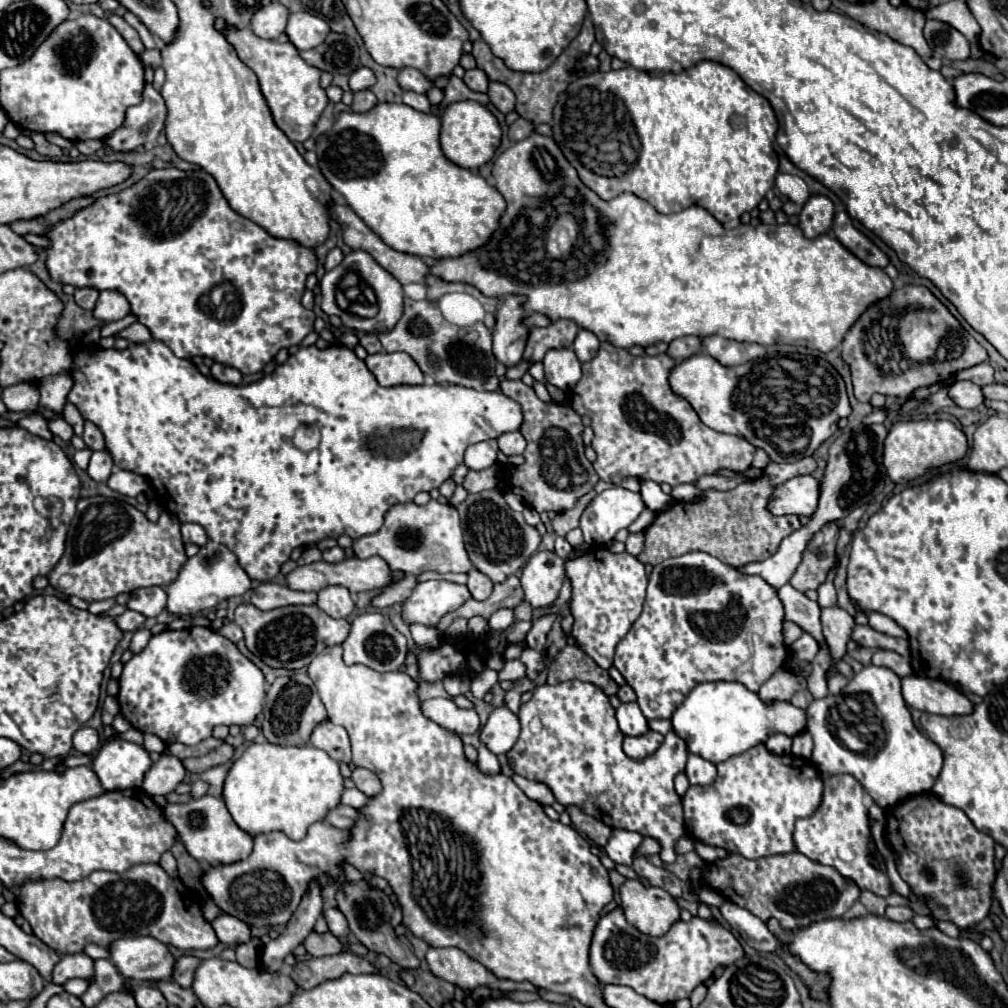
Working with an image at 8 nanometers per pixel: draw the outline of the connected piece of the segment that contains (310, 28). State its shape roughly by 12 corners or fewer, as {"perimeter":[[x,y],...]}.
{"perimeter":[[309,12],[289,16],[285,32],[297,50],[323,44],[331,28]]}

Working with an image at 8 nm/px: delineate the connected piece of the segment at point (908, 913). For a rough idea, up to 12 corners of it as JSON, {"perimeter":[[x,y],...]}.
{"perimeter":[[889,906],[888,919],[905,922],[914,913],[908,906]]}

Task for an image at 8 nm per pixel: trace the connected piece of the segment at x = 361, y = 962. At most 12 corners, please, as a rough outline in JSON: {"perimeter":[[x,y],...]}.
{"perimeter":[[341,952],[311,958],[293,980],[311,990],[343,974],[379,974],[367,958]]}

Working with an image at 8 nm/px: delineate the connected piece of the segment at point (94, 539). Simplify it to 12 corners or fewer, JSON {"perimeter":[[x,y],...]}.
{"perimeter":[[81,498],[63,560],[87,602],[167,586],[179,520]]}

